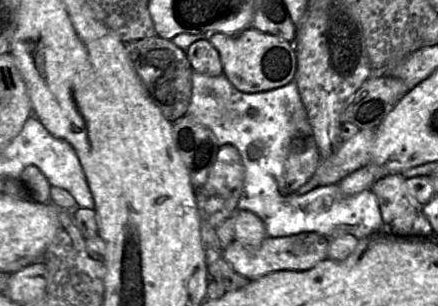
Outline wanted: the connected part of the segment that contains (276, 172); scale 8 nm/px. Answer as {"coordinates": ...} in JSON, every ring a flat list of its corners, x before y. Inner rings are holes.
{"coordinates":[[194,71,192,73,192,95,187,115,195,117,210,128,220,146,232,145,237,149,245,172,238,209,256,214,264,223,269,237,285,237,301,232,315,232,328,239,344,234,351,234,357,239,361,239,383,231,384,223,378,200,370,190,364,190,345,198,342,196,339,184,336,183,318,186,302,195,297,194,297,192,287,193,284,159,291,138,291,118,294,109,300,108,303,107,294,79,279,88,248,94,237,90,224,74,206,76]]}

